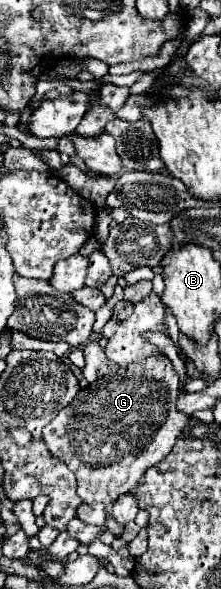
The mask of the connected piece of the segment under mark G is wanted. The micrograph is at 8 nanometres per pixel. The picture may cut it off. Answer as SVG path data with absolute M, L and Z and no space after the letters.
M165 355L147 357L81 389L75 401L43 429L51 457L61 459L75 473L77 495L85 503L99 501L109 511L117 497L133 491L143 473L173 449L191 419L175 409L183 385Z

